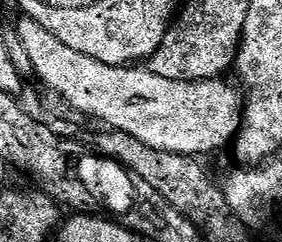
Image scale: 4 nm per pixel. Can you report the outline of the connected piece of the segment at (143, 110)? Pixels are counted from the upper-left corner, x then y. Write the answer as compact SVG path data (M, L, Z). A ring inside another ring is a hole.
M26 17L20 20L17 34L21 37L25 53L29 53L33 75L53 94L60 95L73 110L80 111L91 119L100 119L104 128L129 133L129 137L137 137L137 141L145 141L145 145L152 149L161 149L165 153L204 157L203 155L209 154L211 150L221 150L226 143L228 146L243 126L244 96L234 82L226 83L226 78L177 81L169 77L157 77L157 73L143 65L105 65L93 57L85 57L85 53L77 53L77 49L69 49L69 45L53 37L53 33L45 29L45 25Z

